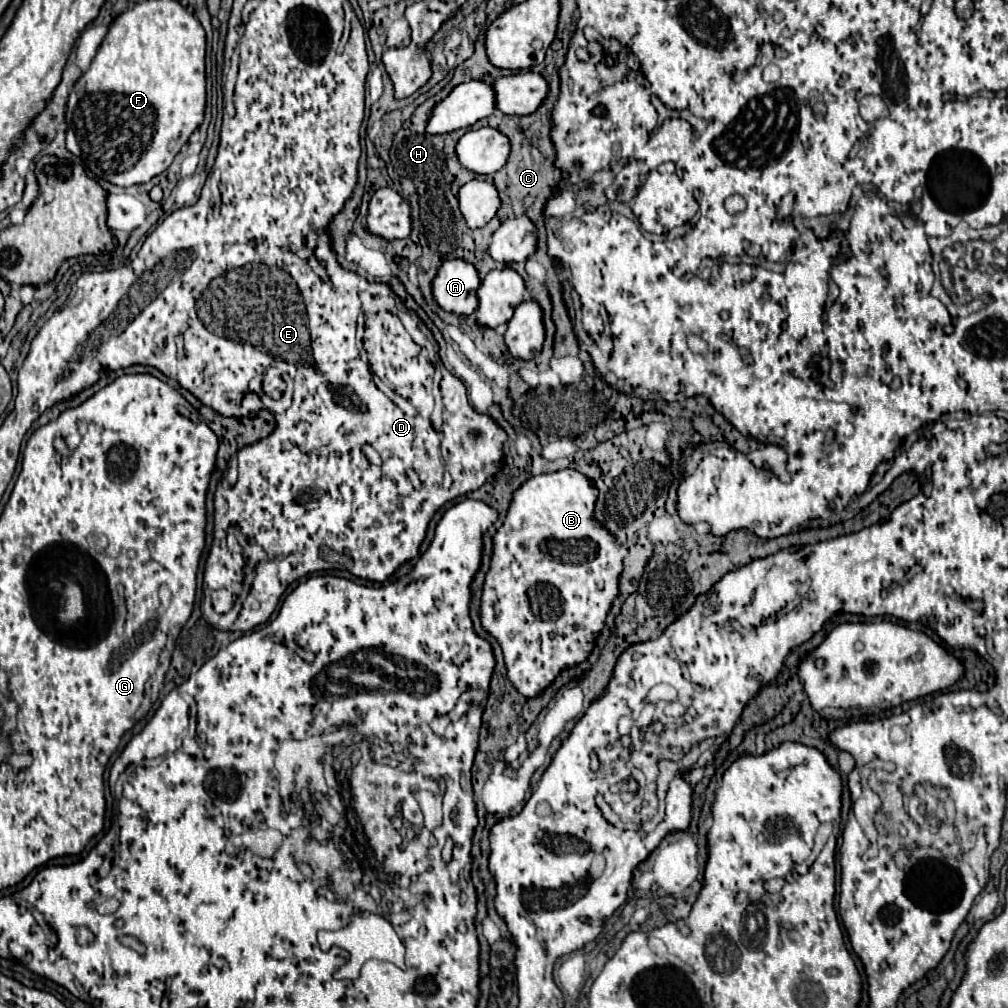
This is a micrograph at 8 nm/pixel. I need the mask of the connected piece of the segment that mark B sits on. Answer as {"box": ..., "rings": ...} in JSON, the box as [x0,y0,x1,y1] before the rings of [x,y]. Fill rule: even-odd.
{"box":[479,469,623,697],"rings":[[[575,469],[531,477],[513,491],[507,517],[493,535],[491,565],[485,573],[479,617],[483,629],[501,645],[507,679],[525,697],[539,695],[561,669],[587,659],[595,637],[603,629],[605,615],[619,593],[623,555],[617,539],[595,523],[595,499],[597,489]]]}

